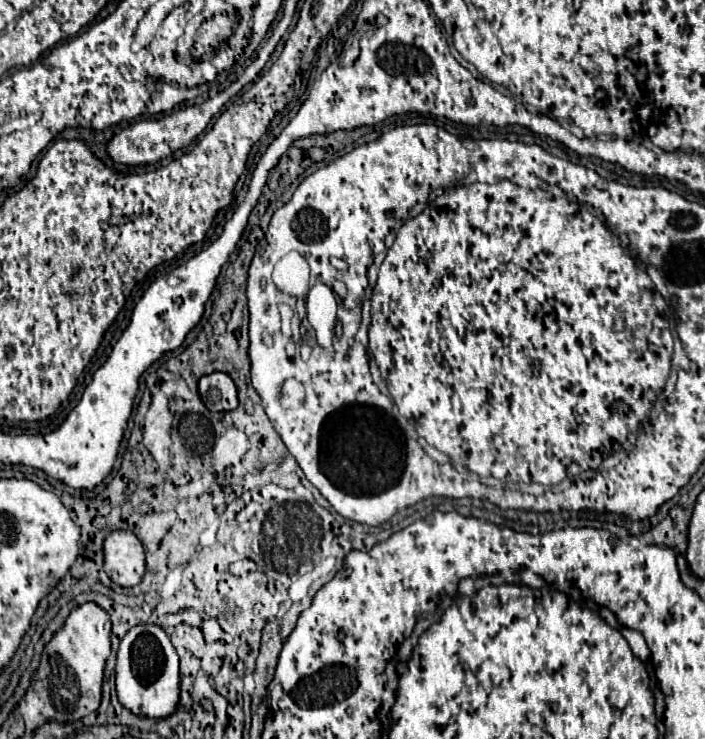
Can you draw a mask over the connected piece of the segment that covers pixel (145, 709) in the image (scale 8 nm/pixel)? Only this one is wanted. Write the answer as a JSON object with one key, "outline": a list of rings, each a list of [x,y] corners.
{"outline":[[[137,624],[121,640],[117,652],[117,696],[135,714],[165,718],[175,712],[179,702],[179,658],[167,632],[157,624]]]}

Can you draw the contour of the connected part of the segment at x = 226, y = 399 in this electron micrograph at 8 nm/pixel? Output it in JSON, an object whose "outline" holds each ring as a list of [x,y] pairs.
{"outline":[[[213,372],[199,378],[199,394],[211,412],[237,408],[237,388],[231,376],[225,372]]]}

